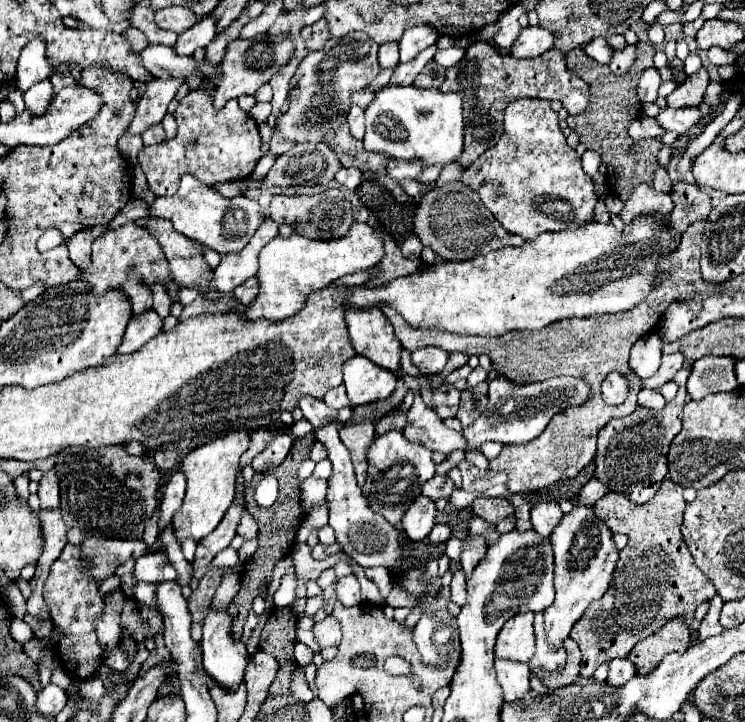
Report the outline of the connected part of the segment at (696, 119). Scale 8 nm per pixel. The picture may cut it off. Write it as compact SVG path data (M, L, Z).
M693 106L693 108L663 108L661 114L657 116L657 122L665 130L675 130L677 134L687 132L691 126L699 124L703 120L703 112Z

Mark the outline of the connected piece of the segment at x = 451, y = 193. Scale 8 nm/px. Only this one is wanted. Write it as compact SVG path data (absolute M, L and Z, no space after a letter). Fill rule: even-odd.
M451 182L451 184L445 184L441 188L429 190L421 198L417 214L415 214L415 234L419 236L421 244L429 246L443 260L471 260L479 254L489 254L489 252L505 248L505 246L521 246L525 242L523 238L509 234L483 204L475 204L475 202L481 202L481 200L475 200L475 190L471 190L463 182Z

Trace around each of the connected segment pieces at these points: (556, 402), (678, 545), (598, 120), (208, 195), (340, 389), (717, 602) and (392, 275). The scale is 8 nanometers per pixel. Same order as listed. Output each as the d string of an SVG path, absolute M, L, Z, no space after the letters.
M499 376L497 380L489 380L489 404L485 412L461 432L469 444L469 450L477 450L483 442L489 440L501 444L525 444L537 438L557 412L583 404L587 400L587 394L587 384L579 378L551 378L539 384L517 386L507 378Z
M669 478L663 480L661 488L647 504L633 504L621 492L609 492L595 504L595 514L611 526L611 532L627 534L629 542L619 552L619 562L607 594L587 606L583 618L575 622L569 634L583 654L583 678L593 678L593 672L601 662L627 658L637 642L659 630L671 618L679 616L691 624L697 606L717 594L715 586L695 566L695 560L681 538L683 510L683 486Z
M649 42L637 44L637 62L629 70L627 76L615 76L609 66L595 62L585 54L585 50L575 50L575 54L567 54L567 68L583 78L591 88L591 102L585 112L577 116L569 116L567 124L573 132L577 132L581 144L587 150L595 150L601 154L605 164L609 166L607 172L607 184L611 192L625 204L629 194L635 190L637 184L649 184L653 186L653 174L659 166L657 154L663 148L663 142L659 138L647 138L647 140L633 140L627 134L629 124L641 116L641 100L637 98L637 84L643 74L643 70L653 66L653 54L655 48Z
M185 174L181 178L181 186L177 194L173 196L159 196L151 204L151 216L159 216L165 220L171 220L175 230L181 232L183 236L203 242L205 246L213 248L215 252L223 254L237 254L245 248L245 244L251 240L255 230L261 226L265 220L265 214L261 212L259 204L247 196L235 196L235 198L225 198L217 194L211 186L199 182L195 176Z
M337 386L335 390L329 390L327 398L325 398L325 404L331 406L331 408L335 408L335 410L345 408L345 406L351 408L351 402L349 402L349 398L345 394L345 386Z
M715 596L711 602L711 608L707 612L707 616L701 620L701 628L699 628L699 642L703 642L709 636L717 636L723 632L723 626L719 624L719 612L723 606L723 600L719 596Z
M383 234L383 238L385 238L385 258L379 264L381 274L379 274L379 278L369 280L365 286L383 286L383 284L387 284L399 276L409 276L423 266L423 262L419 258L411 258L411 260L403 258L399 246L391 240L391 236Z

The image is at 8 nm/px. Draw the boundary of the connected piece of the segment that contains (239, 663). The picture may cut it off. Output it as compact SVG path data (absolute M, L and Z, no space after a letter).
M209 610L203 626L203 668L207 674L225 690L237 690L237 686L243 682L245 668L249 664L249 654L245 650L243 642L235 642L231 636L231 616L227 612L217 612Z

